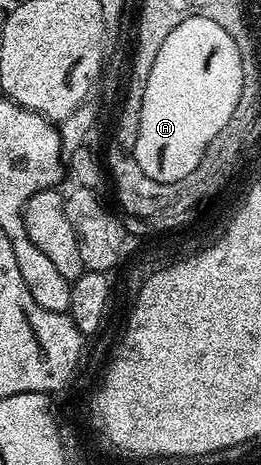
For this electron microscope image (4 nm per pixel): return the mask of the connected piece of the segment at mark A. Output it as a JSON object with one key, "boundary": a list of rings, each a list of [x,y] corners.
{"boundary":[[[189,16],[175,26],[155,57],[151,74],[147,78],[146,93],[143,94],[142,116],[139,122],[138,141],[131,149],[140,169],[156,182],[179,182],[200,164],[208,143],[219,130],[231,122],[235,106],[239,106],[239,94],[243,90],[243,62],[232,41],[231,34],[223,30],[218,22],[203,16]]]}

